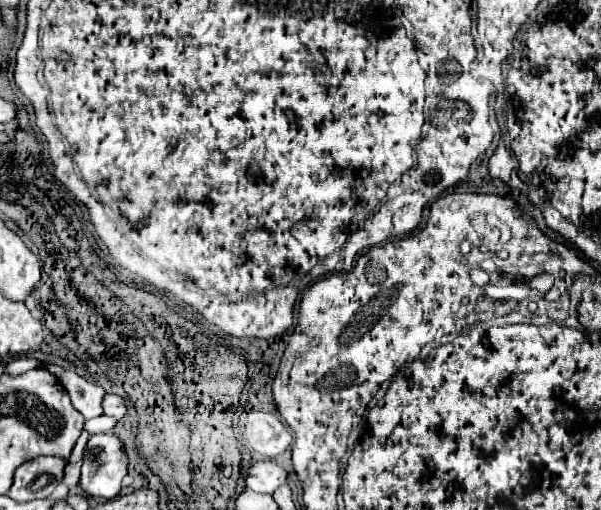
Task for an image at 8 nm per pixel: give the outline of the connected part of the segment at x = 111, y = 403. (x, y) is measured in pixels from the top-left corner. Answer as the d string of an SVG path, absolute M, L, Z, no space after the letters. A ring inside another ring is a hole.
M107 394L105 400L103 400L103 410L107 416L113 416L113 418L123 418L127 414L127 404L123 398L115 396L115 394Z

